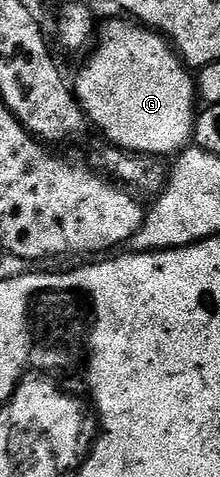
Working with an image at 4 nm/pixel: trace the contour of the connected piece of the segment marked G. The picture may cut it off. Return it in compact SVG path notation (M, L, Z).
M120 20L124 21L108 21L101 27L101 29L99 26L98 36L94 41L94 48L87 54L87 56L89 55L88 62L86 62L76 73L76 85L74 81L76 102L80 104L80 109L83 111L85 118L87 118L91 124L92 121L96 124L97 131L108 140L105 142L107 142L109 146L117 149L125 149L127 153L145 153L147 157L158 157L161 159L171 158L173 155L179 154L194 137L196 118L198 116L198 108L196 109L196 105L198 106L198 94L193 74L190 72L189 66L181 61L179 53L172 48L167 37L162 37L159 33L147 27L141 27L139 24L133 23L131 20Z

